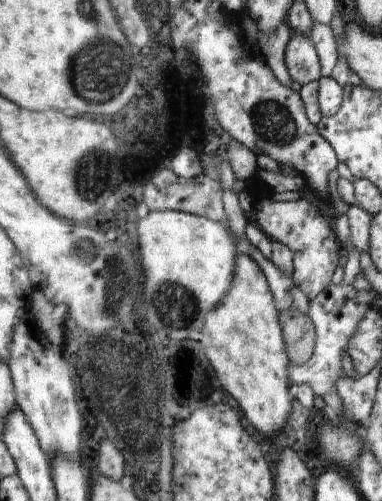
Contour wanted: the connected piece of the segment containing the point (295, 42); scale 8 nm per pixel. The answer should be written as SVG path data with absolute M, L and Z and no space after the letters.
M293 32L285 48L285 65L292 82L304 85L319 80L320 61L309 38Z

